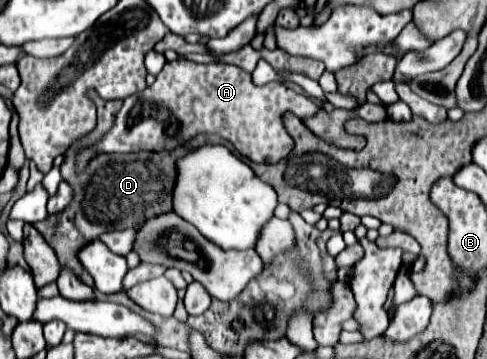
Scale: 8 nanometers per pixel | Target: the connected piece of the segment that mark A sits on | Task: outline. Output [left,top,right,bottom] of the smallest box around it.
[79,56,317,168]

